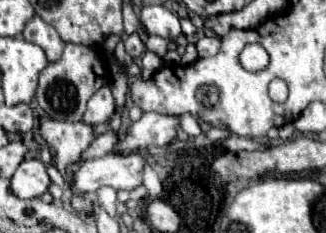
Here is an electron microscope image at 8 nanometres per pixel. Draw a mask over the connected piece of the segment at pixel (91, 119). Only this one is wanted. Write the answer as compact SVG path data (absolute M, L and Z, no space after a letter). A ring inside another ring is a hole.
M109 86L99 88L99 92L95 92L95 96L89 100L87 104L87 112L83 116L83 122L97 126L107 122L115 112L115 100Z

